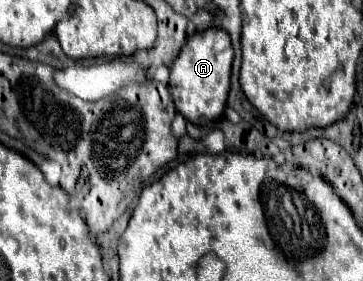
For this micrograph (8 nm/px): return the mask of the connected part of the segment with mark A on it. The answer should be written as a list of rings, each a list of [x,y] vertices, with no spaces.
[[[207,29],[203,33],[195,33],[189,37],[171,67],[169,89],[175,101],[177,111],[195,125],[205,125],[223,115],[227,95],[229,95],[229,79],[231,79],[231,63],[233,63],[233,47],[229,35],[223,29]]]

